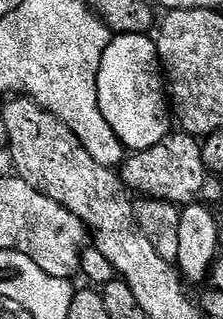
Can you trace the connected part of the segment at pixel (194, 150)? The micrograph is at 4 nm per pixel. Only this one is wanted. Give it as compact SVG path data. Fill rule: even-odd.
M173 131L158 146L150 150L133 152L123 161L118 175L123 187L149 200L165 200L177 206L187 206L197 199L204 188L204 150L197 137L187 132ZM124 168L124 169L123 169ZM136 191L136 192L135 192Z

